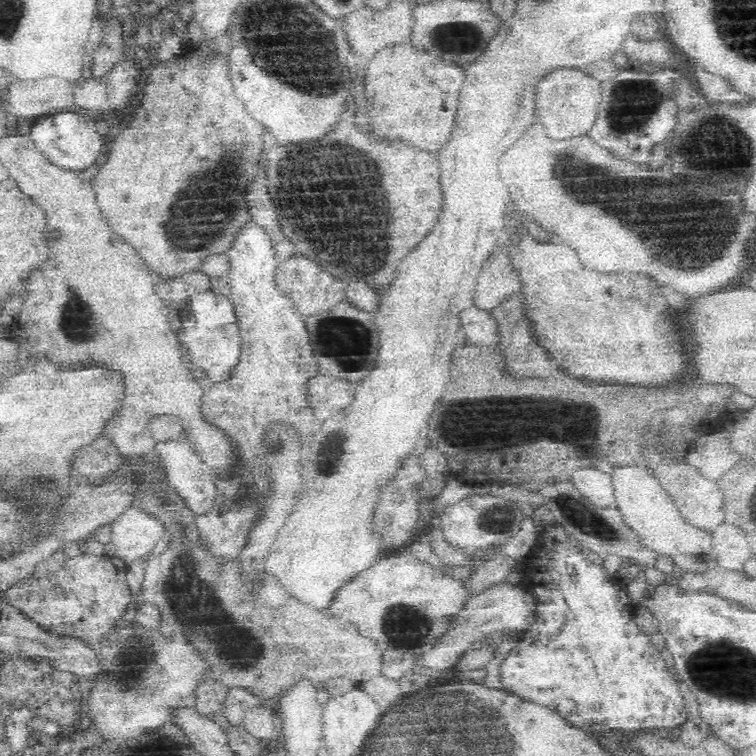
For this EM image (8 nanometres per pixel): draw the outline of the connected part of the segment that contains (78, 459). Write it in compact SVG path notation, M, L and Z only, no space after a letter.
M100 438L76 452L76 456L72 458L72 470L78 476L86 476L92 484L98 484L104 474L120 468L122 460L124 458L114 452L114 444L110 444L110 440L106 438Z

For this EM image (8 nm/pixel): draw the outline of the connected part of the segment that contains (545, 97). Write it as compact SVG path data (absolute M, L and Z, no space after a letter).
M574 68L554 70L552 74L544 76L536 84L534 122L542 122L552 140L564 140L564 138L574 138L574 136L586 134L590 130L590 124L592 124L596 112L598 112L599 97L600 84L596 78L592 78L580 70L574 70Z

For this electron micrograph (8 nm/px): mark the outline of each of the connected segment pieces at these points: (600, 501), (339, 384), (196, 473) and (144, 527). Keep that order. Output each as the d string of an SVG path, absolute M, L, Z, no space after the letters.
M600 465L582 468L582 470L574 472L571 483L578 489L578 493L582 497L597 507L603 509L616 507L612 476L604 474L600 470L594 470L594 468L600 468Z
M316 376L308 384L310 390L310 406L320 420L328 420L334 412L340 412L346 404L350 404L354 396L354 386L348 380L332 378L332 376Z
M182 436L178 440L164 442L164 444L158 444L156 448L162 456L162 466L166 468L166 482L176 488L176 492L184 498L186 506L196 516L210 512L210 508L214 504L214 496L216 496L216 486L214 486L214 480L210 476L210 470L202 464L202 460L198 460L198 454L194 454L194 450L190 448L190 442L186 440L186 436Z
M127 508L110 527L110 545L115 547L116 556L123 559L127 566L150 554L164 536L162 522L138 508Z

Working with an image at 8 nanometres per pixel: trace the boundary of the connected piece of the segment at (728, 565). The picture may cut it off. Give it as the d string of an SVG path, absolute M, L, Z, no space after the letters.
M720 524L712 532L712 548L716 550L716 564L726 570L742 570L750 560L750 548L740 528Z

